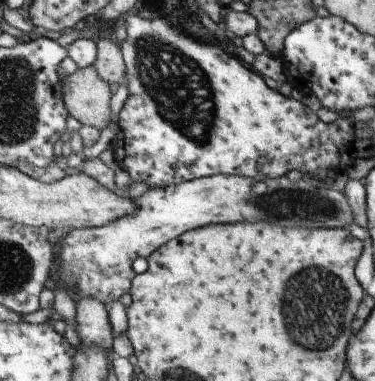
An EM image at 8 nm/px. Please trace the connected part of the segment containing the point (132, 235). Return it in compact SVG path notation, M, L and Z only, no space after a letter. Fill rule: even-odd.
M220 174L212 177L203 177L202 179L195 179L192 181L187 181L184 183L175 183L175 185L167 185L167 187L153 187L149 188L143 195L139 197L133 197L133 201L137 203L137 211L135 213L131 213L131 215L125 215L125 217L121 217L121 219L117 219L117 221L111 221L109 225L103 225L103 227L97 227L94 229L84 229L84 228L74 228L68 233L65 233L58 244L53 244L53 249L55 253L55 262L53 263L53 268L49 273L51 273L51 277L49 277L48 283L54 288L54 282L58 282L60 286L69 293L70 297L76 302L77 299L81 299L81 297L93 297L93 299L99 299L103 301L105 305L111 306L113 303L120 301L121 297L125 295L125 293L130 293L132 289L133 281L135 280L136 274L135 269L133 269L133 263L135 263L135 259L137 257L142 257L148 259L159 247L163 247L188 233L189 231L203 228L212 224L239 224L239 223L259 223L259 221L269 221L278 223L281 226L288 226L291 228L308 228L308 229L320 229L320 228L347 228L347 225L351 225L351 223L356 223L355 215L353 215L353 209L351 209L351 205L349 203L349 199L347 199L346 193L343 191L342 187L328 187L328 185L323 182L318 182L309 176L303 176L298 181L291 181L291 179L287 179L287 177L281 178L271 178L265 181L255 181L255 179L251 179L251 177L241 177L239 175L226 175Z

